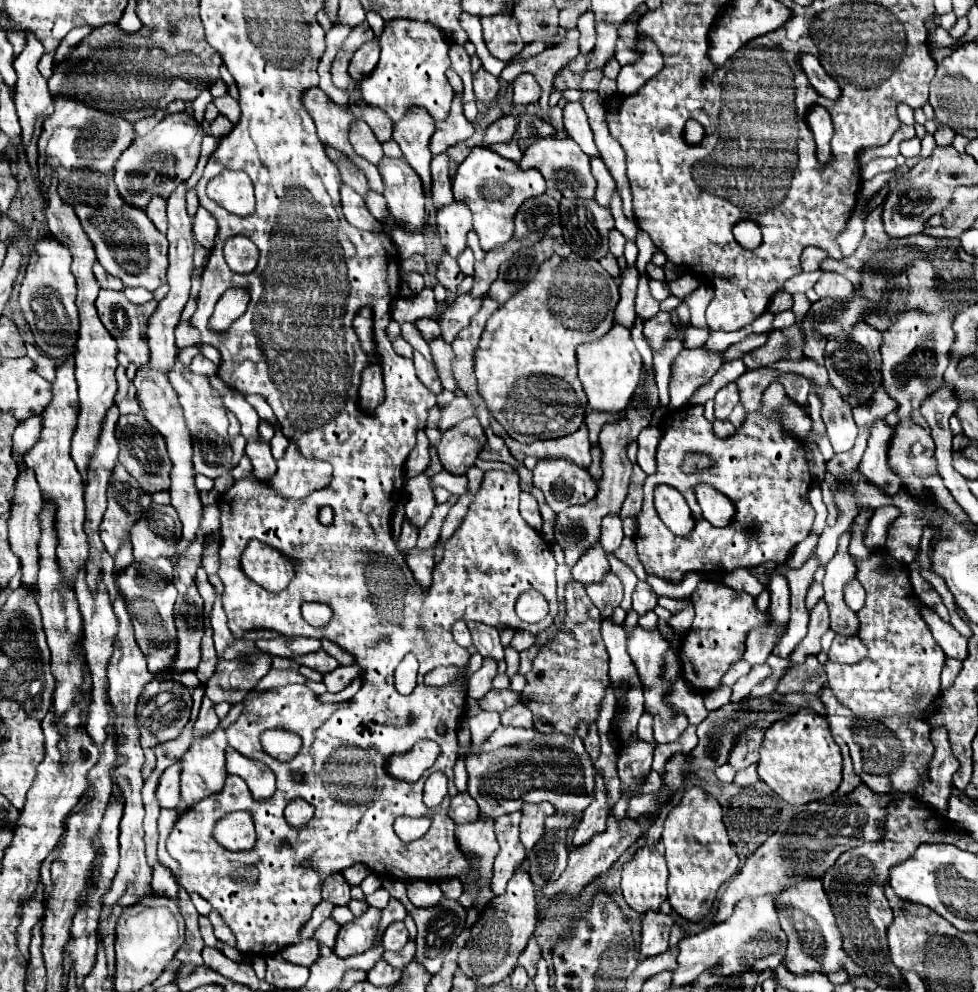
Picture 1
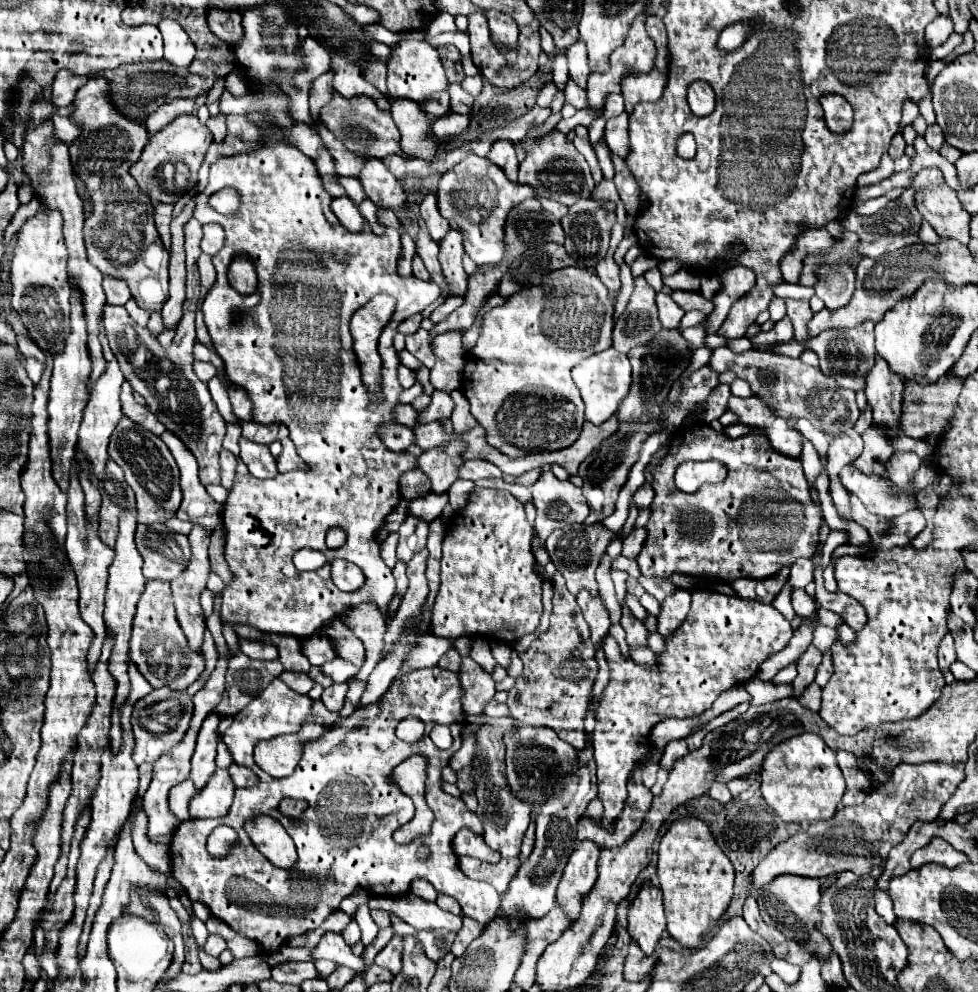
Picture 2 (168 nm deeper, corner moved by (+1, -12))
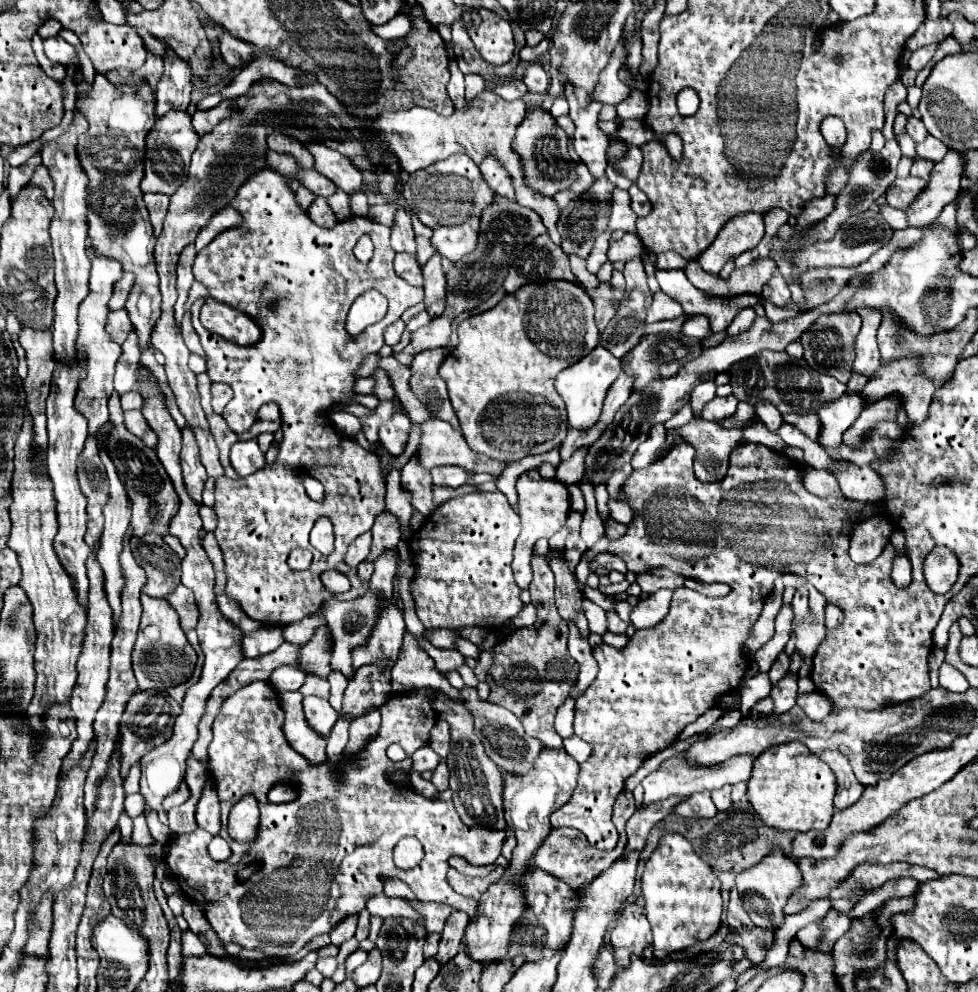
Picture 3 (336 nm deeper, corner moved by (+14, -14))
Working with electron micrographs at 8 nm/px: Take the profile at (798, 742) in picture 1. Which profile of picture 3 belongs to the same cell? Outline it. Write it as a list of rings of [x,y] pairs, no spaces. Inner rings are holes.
[[[801,742],[779,744],[759,754],[753,762],[751,780],[747,786],[751,806],[755,808],[759,818],[771,828],[793,832],[825,830],[835,812],[835,774],[819,756],[809,752],[809,748],[805,748],[805,744]]]

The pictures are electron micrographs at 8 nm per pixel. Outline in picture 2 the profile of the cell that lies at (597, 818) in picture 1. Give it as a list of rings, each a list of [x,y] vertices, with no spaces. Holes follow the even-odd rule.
[[[582,840],[564,868],[556,898],[566,914],[570,914],[570,920],[578,916],[582,894],[586,894],[586,890],[590,890],[590,886],[594,886],[598,878],[598,858],[598,844],[594,844],[592,840]]]

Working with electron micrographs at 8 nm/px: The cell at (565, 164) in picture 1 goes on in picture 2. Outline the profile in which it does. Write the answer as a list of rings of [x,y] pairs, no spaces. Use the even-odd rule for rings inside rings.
[[[560,132],[542,138],[540,144],[528,152],[526,160],[520,164],[518,182],[534,186],[538,198],[552,198],[564,206],[572,206],[582,198],[590,198],[594,190],[594,180],[590,176],[590,168],[584,156]]]

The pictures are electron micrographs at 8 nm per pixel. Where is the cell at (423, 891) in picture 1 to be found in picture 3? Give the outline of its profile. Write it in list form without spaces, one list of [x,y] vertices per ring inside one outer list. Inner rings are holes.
[[[377,894],[377,896],[371,896],[367,900],[367,910],[369,910],[369,914],[381,916],[381,918],[389,918],[389,916],[413,916],[413,920],[417,920],[419,924],[423,924],[421,916],[403,898],[389,898],[385,894]]]

